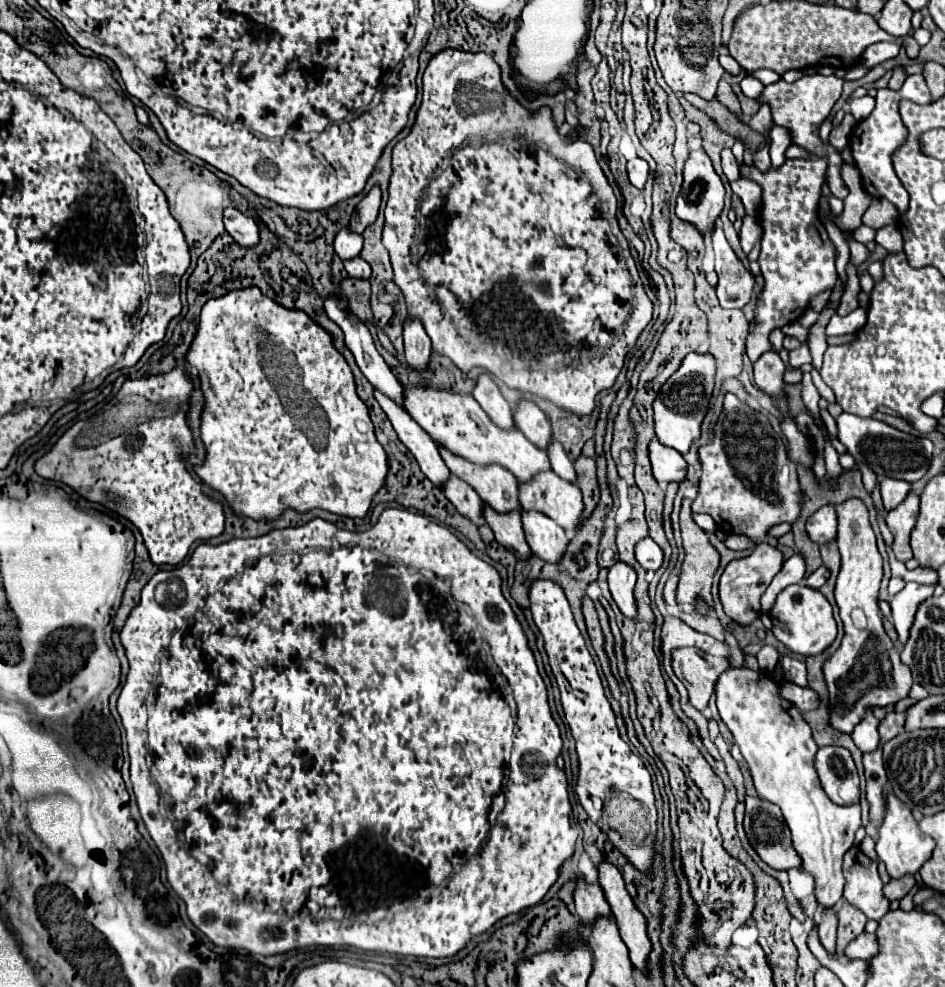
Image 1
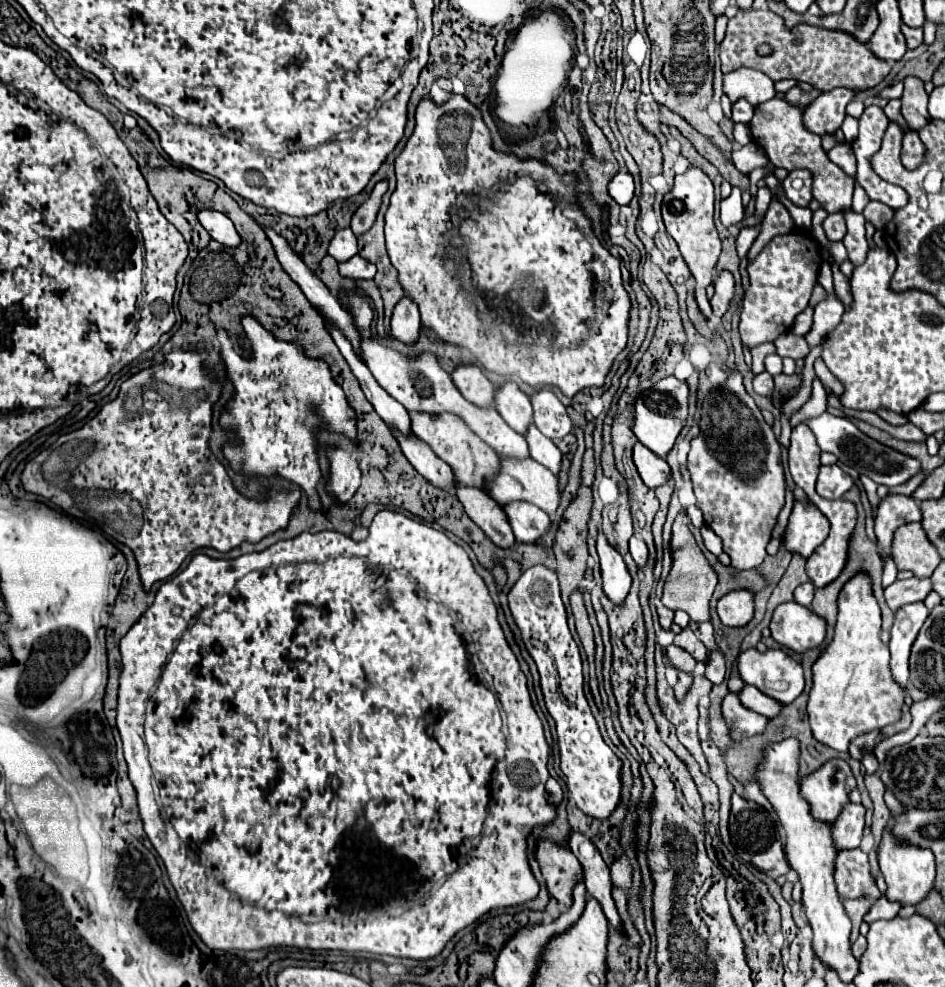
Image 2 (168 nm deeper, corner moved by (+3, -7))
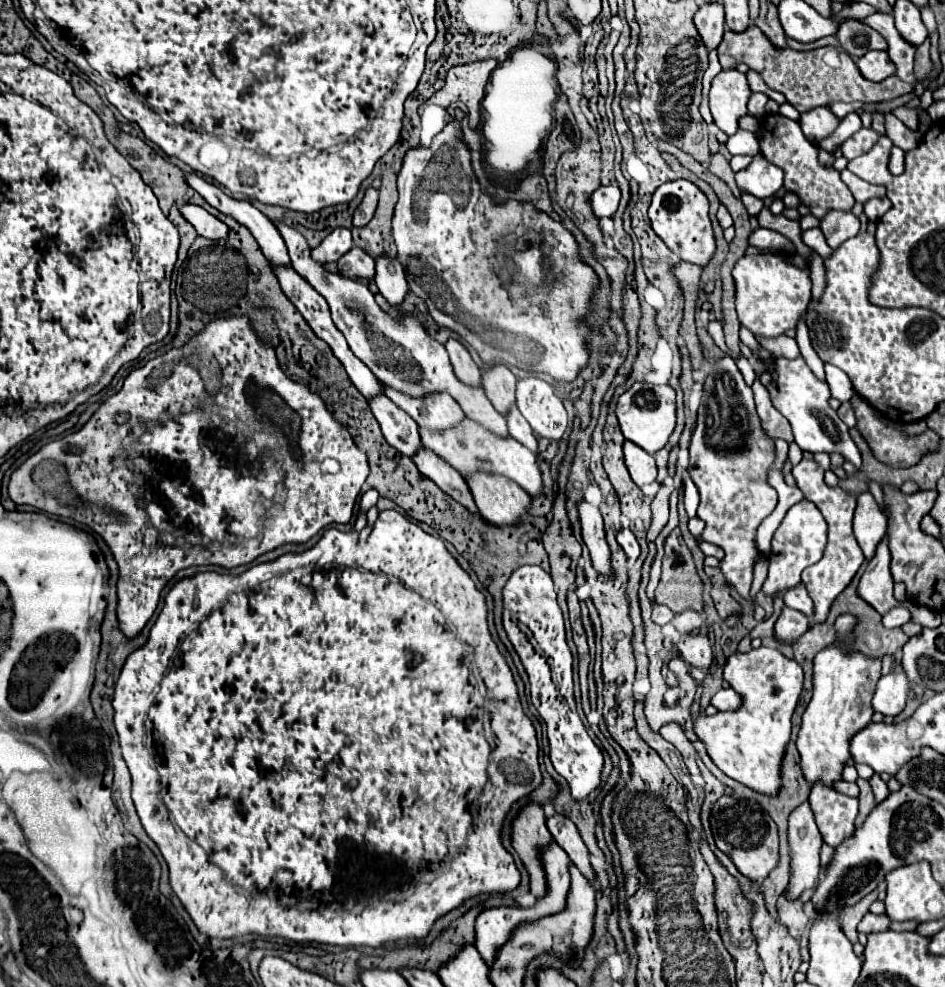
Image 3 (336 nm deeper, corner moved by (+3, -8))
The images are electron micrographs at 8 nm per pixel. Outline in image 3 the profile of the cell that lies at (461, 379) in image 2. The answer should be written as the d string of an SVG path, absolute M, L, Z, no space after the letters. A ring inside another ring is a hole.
M447 339L445 349L447 349L449 357L451 357L451 363L453 363L455 375L457 375L463 383L479 385L481 371L479 371L479 367L475 365L475 361L471 359L469 351L467 351L467 349L457 341L457 339Z

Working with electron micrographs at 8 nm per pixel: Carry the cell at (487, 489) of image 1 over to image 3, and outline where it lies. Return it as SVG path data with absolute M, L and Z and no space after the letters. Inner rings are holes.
M381 383L381 387L383 393L395 405L409 413L417 421L417 425L423 425L427 429L451 429L451 425L457 425L465 417L461 413L459 403L445 391L427 393L423 397L411 397L385 383Z

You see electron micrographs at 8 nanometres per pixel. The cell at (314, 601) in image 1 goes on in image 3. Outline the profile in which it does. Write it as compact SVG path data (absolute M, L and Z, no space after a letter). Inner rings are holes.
M381 511L373 533L359 545L353 545L349 533L331 529L325 531L321 541L309 551L287 553L271 563L255 565L239 577L209 571L179 581L167 593L147 643L127 657L115 683L113 709L121 753L131 771L131 797L139 819L167 861L171 889L197 929L207 937L231 939L257 933L339 947L381 947L399 939L423 939L435 919L465 899L479 893L505 893L519 885L519 871L511 853L501 845L499 833L509 807L541 783L535 729L523 713L513 675L497 645L491 641L485 597L449 555L441 537L425 533L397 511ZM478 686L485 686L487 691L494 746L483 735L483 695ZM215 863L227 883L215 883Z

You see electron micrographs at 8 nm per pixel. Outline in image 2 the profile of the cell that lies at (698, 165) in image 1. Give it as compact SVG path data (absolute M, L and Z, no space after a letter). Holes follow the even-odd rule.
M691 166L685 174L675 176L675 186L671 192L665 194L663 208L661 208L665 228L673 236L673 240L677 242L687 266L691 268L691 274L697 280L697 290L695 290L697 304L707 319L713 316L713 312L706 289L713 282L715 264L717 264L717 258L721 252L721 240L717 236L717 228L713 222L713 202L715 202L713 182L709 180L709 176L701 168Z

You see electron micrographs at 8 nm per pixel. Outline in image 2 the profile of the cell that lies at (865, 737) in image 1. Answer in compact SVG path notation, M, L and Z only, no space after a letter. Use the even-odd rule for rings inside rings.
M865 750L865 752L863 752L863 760L861 760L861 764L865 766L867 774L875 774L875 772L879 770L879 760L877 760L875 754L871 754L871 750Z

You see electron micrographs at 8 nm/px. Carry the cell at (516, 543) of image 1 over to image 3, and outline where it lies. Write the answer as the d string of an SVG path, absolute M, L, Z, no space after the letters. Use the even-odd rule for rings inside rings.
M421 447L419 453L415 453L411 459L423 477L431 479L439 489L443 489L447 495L451 495L457 503L465 505L471 513L477 513L475 503L471 501L467 483L447 461L443 461L437 453L433 453L431 449L425 449L425 447Z

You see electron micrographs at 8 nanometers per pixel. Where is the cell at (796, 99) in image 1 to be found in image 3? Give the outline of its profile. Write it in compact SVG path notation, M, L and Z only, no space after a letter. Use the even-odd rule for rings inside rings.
M767 115L763 125L761 125L761 131L763 131L763 139L761 139L763 157L769 163L783 169L785 191L795 193L799 197L799 203L807 205L817 219L821 219L831 209L851 211L851 207L855 203L851 191L847 189L847 185L843 185L839 171L835 171L831 167L827 169L819 163L819 159L817 159L819 149L811 141L807 141L807 137L803 135L797 121L791 121L791 119L781 117L781 115Z

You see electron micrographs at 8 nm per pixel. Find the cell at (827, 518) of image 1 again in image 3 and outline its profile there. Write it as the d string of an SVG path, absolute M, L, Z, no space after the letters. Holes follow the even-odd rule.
M807 499L793 505L787 511L785 519L781 521L781 525L777 527L777 531L771 539L771 553L767 557L769 559L769 573L767 573L767 579L765 579L761 591L767 597L775 599L777 593L799 585L801 571L821 559L825 543L827 543L827 525L823 521L823 515L819 513L819 509L815 509L815 505L811 505L811 501L807 501Z

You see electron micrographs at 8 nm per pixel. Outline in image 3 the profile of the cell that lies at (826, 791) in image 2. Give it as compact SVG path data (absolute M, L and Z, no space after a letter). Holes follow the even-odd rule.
M807 803L799 805L789 817L789 847L791 847L791 879L783 895L793 901L799 899L805 891L813 889L821 865L819 865L819 849L823 845L821 833L811 817L811 809Z

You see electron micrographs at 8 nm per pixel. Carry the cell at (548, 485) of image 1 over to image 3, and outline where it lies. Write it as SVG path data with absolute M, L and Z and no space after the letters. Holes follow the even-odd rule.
M465 417L457 427L445 429L445 431L429 431L425 427L419 427L421 443L423 447L439 453L449 465L453 465L459 473L469 473L475 469L487 469L491 473L503 473L505 477L511 477L517 481L531 497L539 495L543 485L541 485L541 473L537 467L537 457L533 451L523 447L519 441L513 437L499 437L485 427L481 427L477 421Z

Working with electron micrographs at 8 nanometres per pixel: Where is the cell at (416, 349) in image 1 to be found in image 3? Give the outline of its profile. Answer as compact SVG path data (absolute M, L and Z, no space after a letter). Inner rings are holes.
M381 255L375 261L375 283L381 291L381 295L391 303L391 305L399 305L403 301L403 297L407 295L409 287L405 281L405 271L401 267L401 263L397 259L389 259L387 255Z

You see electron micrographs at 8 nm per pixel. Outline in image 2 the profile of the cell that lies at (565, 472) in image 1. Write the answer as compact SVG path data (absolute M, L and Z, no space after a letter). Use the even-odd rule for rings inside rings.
M529 426L525 438L527 438L527 444L529 444L531 458L537 460L539 464L547 466L555 476L559 476L563 456L561 456L561 450L553 444L553 440L543 436L535 426Z

